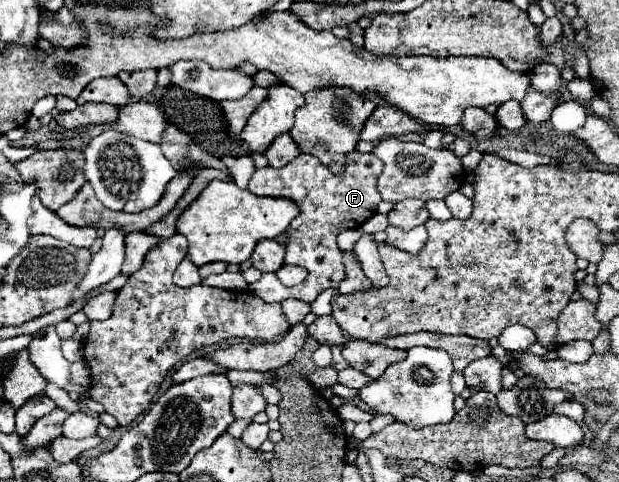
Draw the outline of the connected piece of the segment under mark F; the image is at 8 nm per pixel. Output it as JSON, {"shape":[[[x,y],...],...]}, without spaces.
{"shape":[[[353,152],[347,162],[345,176],[333,176],[315,156],[299,154],[293,162],[283,168],[261,168],[255,170],[247,190],[255,196],[269,198],[289,198],[293,200],[301,214],[295,222],[285,230],[285,264],[301,266],[309,272],[307,280],[299,286],[287,288],[279,282],[277,276],[263,274],[253,286],[251,292],[263,298],[265,302],[283,302],[287,298],[297,298],[303,302],[315,302],[315,298],[327,290],[337,288],[341,280],[345,280],[341,250],[337,248],[337,234],[349,228],[363,226],[375,212],[381,196],[377,192],[377,178],[383,170],[383,162],[377,156],[365,156],[361,152]]]}

